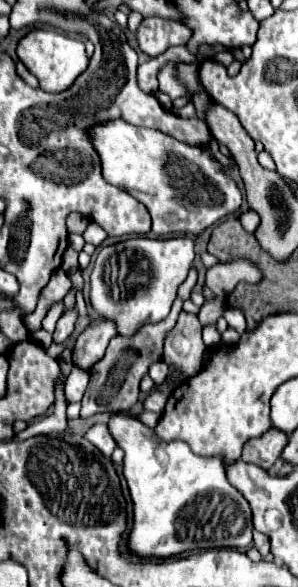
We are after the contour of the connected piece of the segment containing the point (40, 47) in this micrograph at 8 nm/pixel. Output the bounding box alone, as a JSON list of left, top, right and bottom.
[16,27,88,93]

